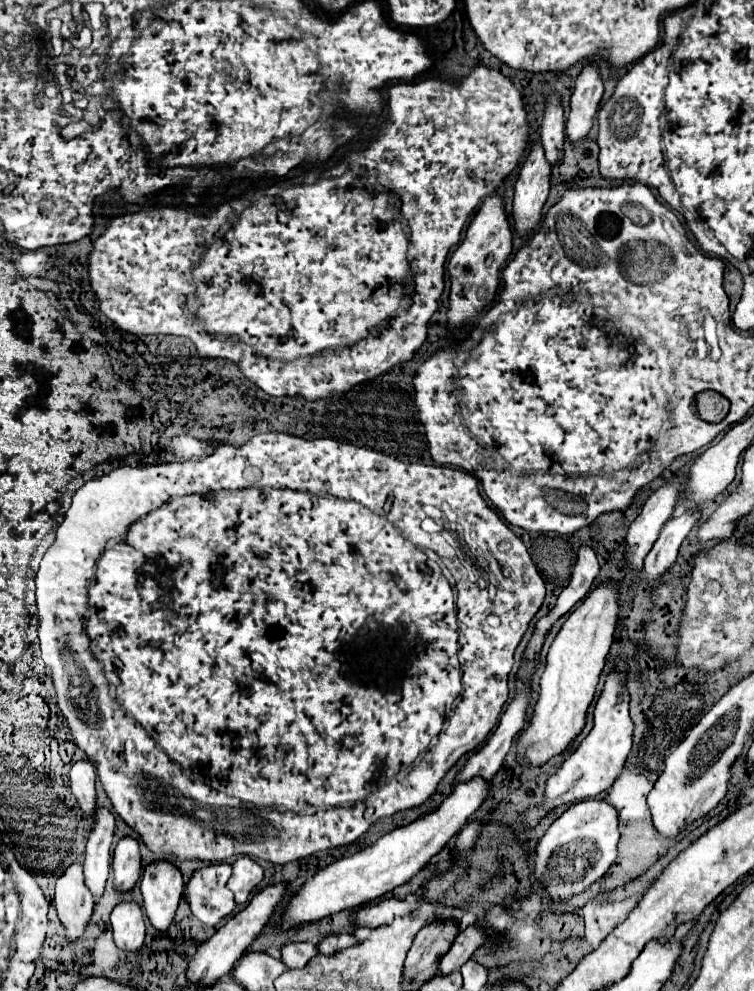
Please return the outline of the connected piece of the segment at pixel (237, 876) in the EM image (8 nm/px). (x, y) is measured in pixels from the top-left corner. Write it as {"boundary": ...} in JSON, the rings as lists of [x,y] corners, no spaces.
{"boundary":[[[249,856],[237,858],[233,864],[233,876],[229,878],[229,890],[235,894],[237,904],[249,902],[253,890],[259,886],[263,880],[263,868],[251,860]]]}

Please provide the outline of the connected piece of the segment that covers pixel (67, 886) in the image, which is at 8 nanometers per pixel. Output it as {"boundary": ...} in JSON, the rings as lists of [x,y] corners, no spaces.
{"boundary":[[[81,864],[69,866],[55,884],[55,908],[57,916],[65,928],[65,938],[69,944],[75,944],[93,914],[93,898],[83,882]]]}

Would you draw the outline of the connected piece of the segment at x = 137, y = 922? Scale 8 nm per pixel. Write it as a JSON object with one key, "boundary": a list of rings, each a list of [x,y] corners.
{"boundary":[[[121,902],[111,912],[111,926],[113,926],[113,940],[117,948],[135,952],[143,946],[145,940],[145,922],[143,912],[135,902]]]}

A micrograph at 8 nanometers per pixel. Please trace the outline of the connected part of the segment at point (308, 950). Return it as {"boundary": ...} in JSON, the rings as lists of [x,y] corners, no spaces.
{"boundary":[[[295,942],[295,944],[287,944],[281,950],[281,960],[285,962],[287,968],[303,968],[317,954],[319,954],[317,944],[313,944],[313,942]]]}

